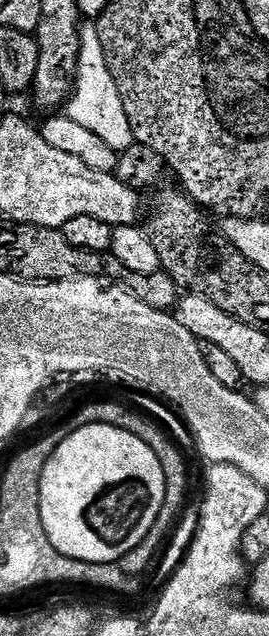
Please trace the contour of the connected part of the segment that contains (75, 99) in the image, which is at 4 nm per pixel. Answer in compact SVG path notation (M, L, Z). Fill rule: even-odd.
M89 20L81 27L81 51L79 52L79 68L72 95L67 103L67 117L75 120L75 124L83 124L118 152L134 145L133 129L127 120L127 112L123 112L123 100L119 96L119 88L107 68L107 60L103 52L103 44L99 44L99 32L96 21Z

